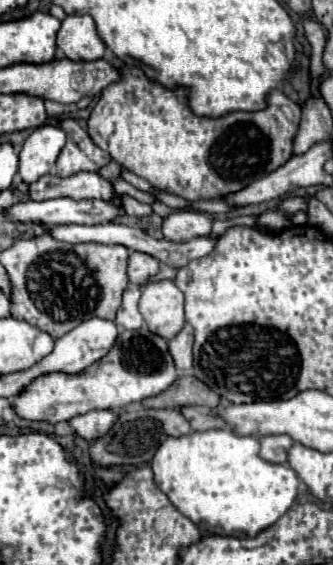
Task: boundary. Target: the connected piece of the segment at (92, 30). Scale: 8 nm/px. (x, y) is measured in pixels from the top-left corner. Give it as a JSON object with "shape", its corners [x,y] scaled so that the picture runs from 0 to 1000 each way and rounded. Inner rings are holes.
{"shape":[[[198,28],[186,50],[174,53],[168,78],[198,103],[228,110],[294,106],[318,92],[318,78],[294,60],[276,28]]]}

